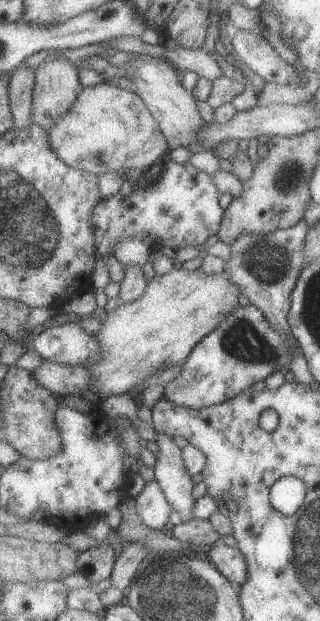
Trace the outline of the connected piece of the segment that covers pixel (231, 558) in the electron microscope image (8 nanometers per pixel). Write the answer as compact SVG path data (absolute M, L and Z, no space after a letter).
M221 541L213 547L209 558L231 582L245 586L250 579L250 564L239 547L229 547Z

